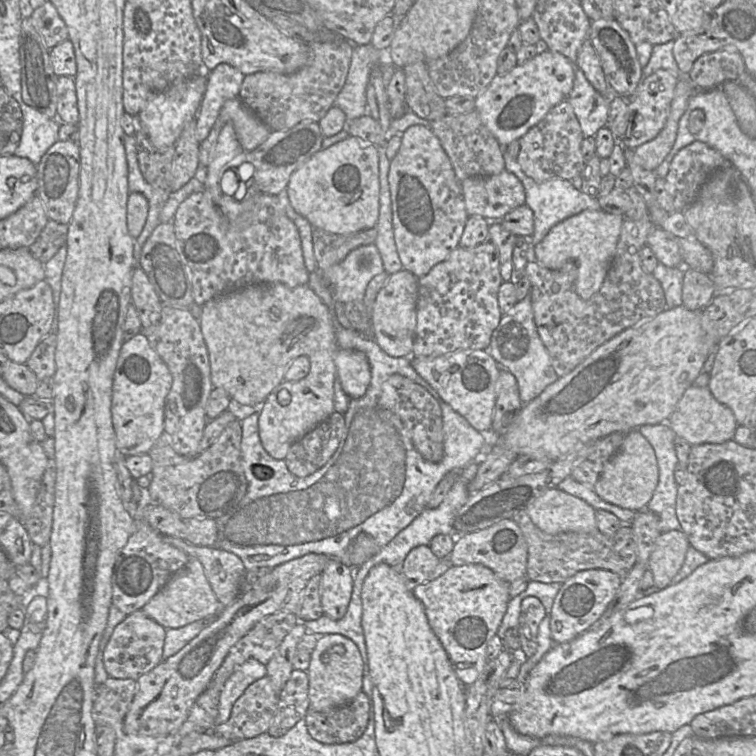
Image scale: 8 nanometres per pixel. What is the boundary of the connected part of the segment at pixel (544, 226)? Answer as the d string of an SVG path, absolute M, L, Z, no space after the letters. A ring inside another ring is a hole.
M504 152L505 170L516 175L525 189L525 205L529 206L534 214L534 232L532 244L537 245L547 235L549 230L559 222L576 215L584 210L601 210L597 198L591 197L574 187L569 180L553 178L544 182L537 182L527 176L521 169L516 158Z

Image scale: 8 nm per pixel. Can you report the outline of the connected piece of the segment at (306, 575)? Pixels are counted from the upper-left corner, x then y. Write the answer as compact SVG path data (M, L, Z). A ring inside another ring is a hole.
M361 533L341 555L310 553L271 568L249 589L242 589L230 605L222 607L215 619L181 650L135 680L137 689L123 723L125 733L166 736L177 731L186 721L196 699L208 686L230 649L259 620L280 611L297 614L302 592L308 581L321 574L330 558L336 558L345 566L356 569L376 555L381 548L372 536Z

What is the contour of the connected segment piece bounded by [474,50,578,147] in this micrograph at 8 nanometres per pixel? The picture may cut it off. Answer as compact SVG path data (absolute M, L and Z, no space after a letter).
M541 52L506 74L497 74L475 97L474 110L497 141L506 147L540 122L551 108L567 99L573 88L576 68L574 63L559 52Z

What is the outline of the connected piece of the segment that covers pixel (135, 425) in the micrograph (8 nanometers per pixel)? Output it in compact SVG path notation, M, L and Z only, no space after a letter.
M138 333L124 341L116 364L112 386L111 415L117 452L123 456L148 453L164 433L164 409L172 375L147 337Z

